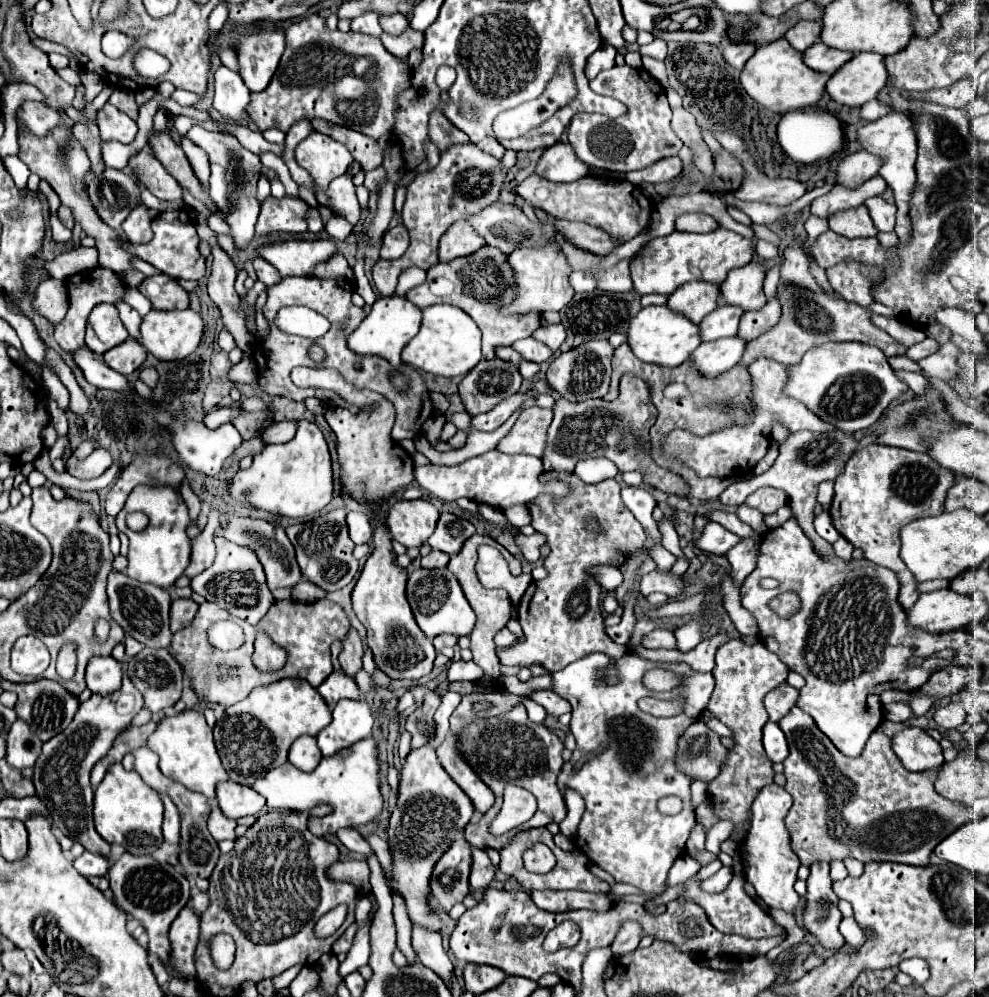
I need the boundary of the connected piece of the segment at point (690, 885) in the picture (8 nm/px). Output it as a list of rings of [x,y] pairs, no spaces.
[[[735,874],[733,880],[729,882],[729,886],[723,892],[719,892],[719,894],[705,894],[705,892],[699,890],[699,882],[697,880],[689,880],[687,882],[687,890],[685,890],[685,894],[681,898],[691,898],[697,904],[701,904],[701,908],[709,916],[709,922],[723,934],[739,934],[743,938],[769,938],[769,936],[785,934],[785,928],[777,926],[775,920],[767,912],[763,912],[759,908],[759,904],[751,896],[747,896],[743,884],[745,884],[745,880]]]

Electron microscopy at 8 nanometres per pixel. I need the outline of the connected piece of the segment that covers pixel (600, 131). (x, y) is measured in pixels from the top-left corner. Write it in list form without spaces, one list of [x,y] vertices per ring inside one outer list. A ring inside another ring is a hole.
[[[627,64],[613,66],[599,72],[599,76],[591,80],[591,90],[623,102],[627,106],[627,114],[619,118],[587,112],[573,116],[569,124],[569,144],[587,166],[603,168],[609,172],[631,172],[643,170],[663,158],[677,156],[683,142],[671,130],[671,108],[665,90],[655,78],[651,78],[647,70],[635,70]]]

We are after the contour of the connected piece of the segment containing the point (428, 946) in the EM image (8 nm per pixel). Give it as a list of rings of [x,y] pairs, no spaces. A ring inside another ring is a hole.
[[[413,924],[413,948],[419,956],[419,960],[437,972],[441,978],[449,978],[453,972],[453,964],[447,958],[443,946],[441,946],[441,936],[435,930],[427,930],[419,924]]]

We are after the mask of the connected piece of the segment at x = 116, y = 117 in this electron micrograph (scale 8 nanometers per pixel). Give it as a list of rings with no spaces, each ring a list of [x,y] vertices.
[[[109,102],[97,110],[97,126],[103,140],[117,140],[123,144],[131,144],[137,134],[137,124]]]

